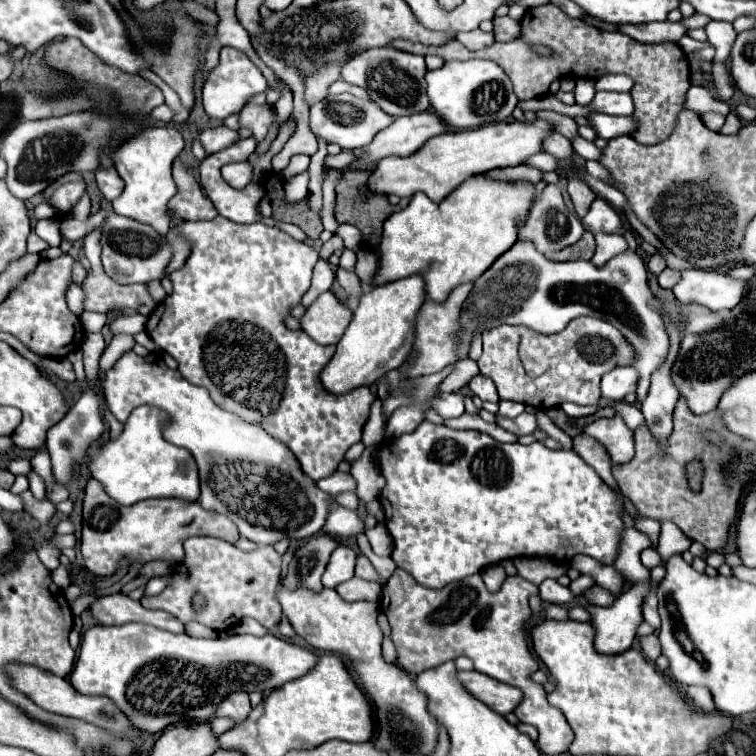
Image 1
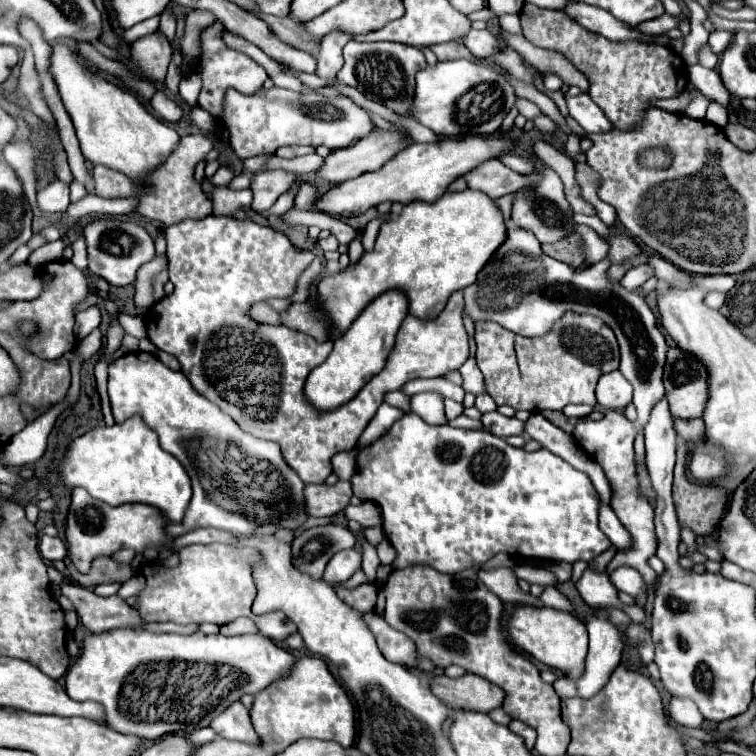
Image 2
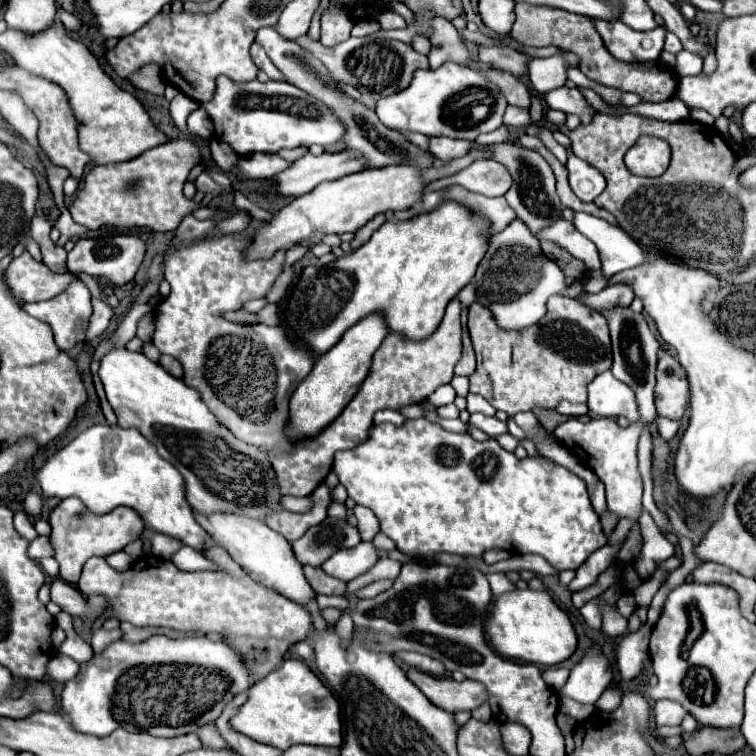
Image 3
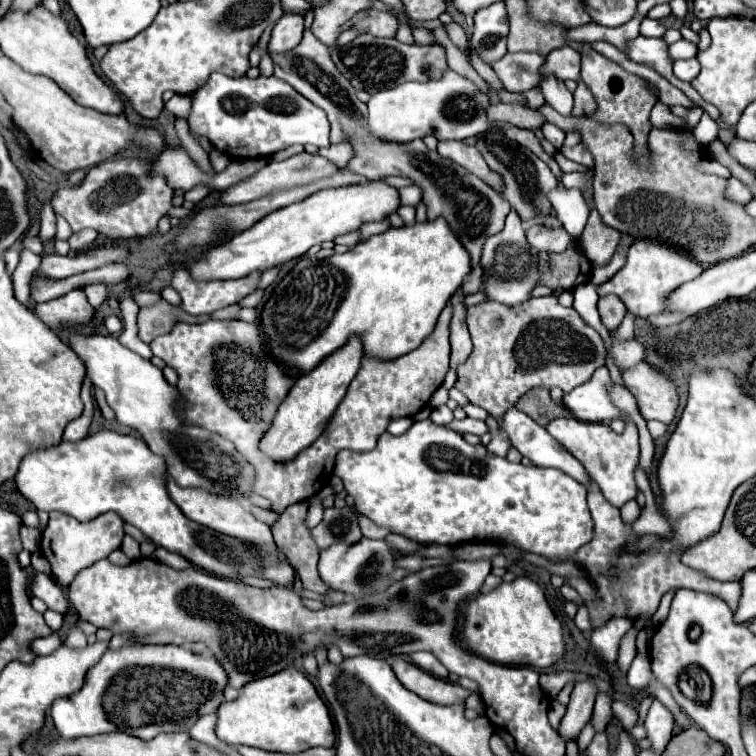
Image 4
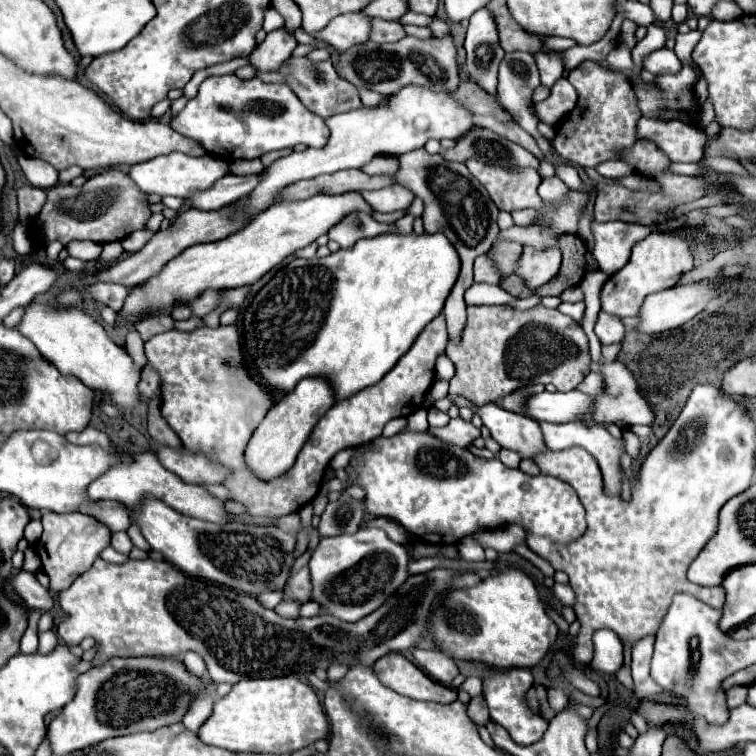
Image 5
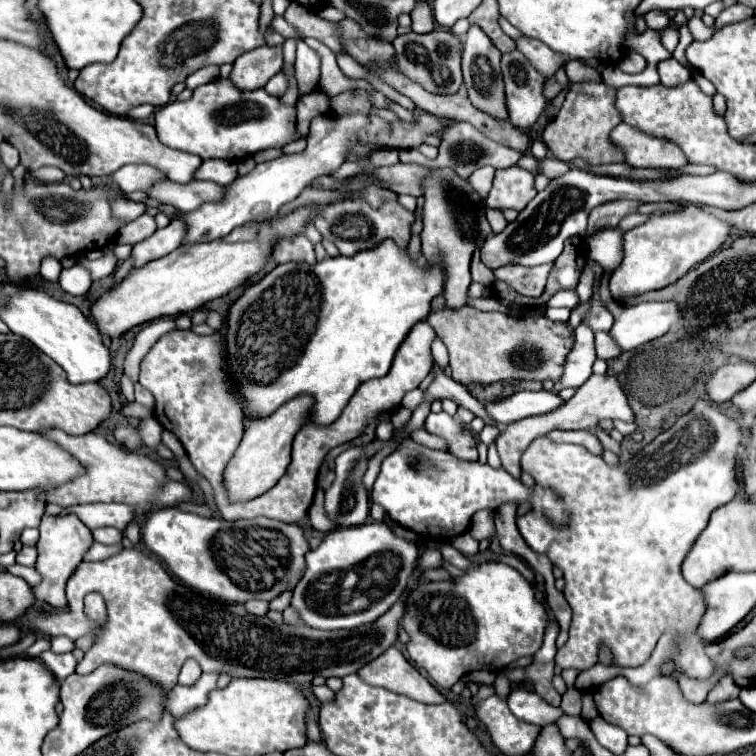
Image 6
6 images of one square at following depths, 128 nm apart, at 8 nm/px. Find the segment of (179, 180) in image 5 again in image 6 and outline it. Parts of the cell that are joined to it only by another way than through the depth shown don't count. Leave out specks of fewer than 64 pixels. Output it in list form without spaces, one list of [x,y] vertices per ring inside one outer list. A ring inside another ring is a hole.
[[[204,160],[194,172],[194,180],[212,180],[216,184],[230,184],[238,178],[236,162],[228,160]],[[130,164],[112,174],[114,184],[124,190],[124,192],[134,192],[134,190],[152,190],[152,184],[158,184],[160,180],[168,180],[158,168],[152,168],[148,164]]]

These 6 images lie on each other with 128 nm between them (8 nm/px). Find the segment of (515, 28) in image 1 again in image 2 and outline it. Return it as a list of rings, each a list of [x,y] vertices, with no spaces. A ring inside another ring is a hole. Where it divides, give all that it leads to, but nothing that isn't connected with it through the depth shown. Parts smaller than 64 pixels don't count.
[[[500,30],[500,34],[502,34],[502,40],[508,46],[512,46],[516,52],[520,52],[524,56],[524,60],[528,64],[532,64],[534,68],[538,68],[542,72],[552,72],[552,74],[560,76],[564,84],[578,86],[582,92],[588,92],[588,88],[590,88],[588,78],[580,70],[576,70],[572,66],[572,62],[568,58],[564,58],[562,54],[558,54],[554,50],[546,50],[546,48],[536,48],[522,34],[508,34],[504,30]]]

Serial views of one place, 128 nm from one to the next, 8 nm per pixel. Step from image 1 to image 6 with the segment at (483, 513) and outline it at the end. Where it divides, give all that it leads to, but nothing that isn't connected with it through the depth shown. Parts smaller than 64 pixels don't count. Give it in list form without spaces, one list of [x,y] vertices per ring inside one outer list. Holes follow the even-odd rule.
[[[410,438],[400,442],[400,446],[382,460],[378,478],[370,492],[370,500],[380,504],[394,522],[440,542],[448,542],[454,536],[466,532],[476,512],[494,512],[500,504],[506,502],[528,502],[532,510],[542,512],[556,526],[566,526],[570,516],[564,500],[548,488],[538,484],[528,488],[522,480],[510,476],[504,468],[492,468],[490,464],[470,460],[456,460],[456,456],[450,452],[424,448]]]

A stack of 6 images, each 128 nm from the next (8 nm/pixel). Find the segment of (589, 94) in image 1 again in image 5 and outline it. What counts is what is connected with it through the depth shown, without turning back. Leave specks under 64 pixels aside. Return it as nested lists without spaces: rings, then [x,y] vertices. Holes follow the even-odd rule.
[[[536,52],[534,56],[536,56],[542,84],[546,88],[552,88],[556,84],[556,80],[562,78],[562,74],[564,74],[564,64],[560,58],[560,52]]]

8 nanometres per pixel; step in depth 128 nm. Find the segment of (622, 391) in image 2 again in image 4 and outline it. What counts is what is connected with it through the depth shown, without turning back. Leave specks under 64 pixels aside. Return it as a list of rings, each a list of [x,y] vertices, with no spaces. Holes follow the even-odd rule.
[[[602,366],[594,372],[594,376],[586,384],[566,394],[564,404],[578,420],[584,420],[584,422],[610,422],[614,418],[622,418],[634,424],[634,420],[624,410],[612,404],[610,392],[608,392],[612,384],[614,382],[610,378],[608,368]]]

